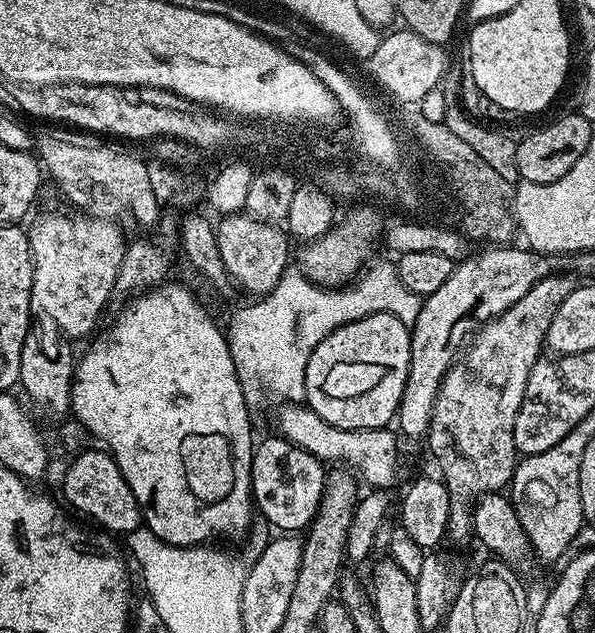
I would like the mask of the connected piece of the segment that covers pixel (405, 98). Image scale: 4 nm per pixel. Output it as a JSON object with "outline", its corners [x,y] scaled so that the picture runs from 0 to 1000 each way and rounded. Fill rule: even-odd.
{"outline":[[[684,46],[661,47],[661,55],[647,54],[640,60],[635,77],[625,81],[615,96],[622,117],[645,144],[661,150],[661,158],[679,166],[704,164],[719,144],[731,144],[741,136],[741,125],[750,107],[748,76],[736,68],[716,65],[703,52]]]}

